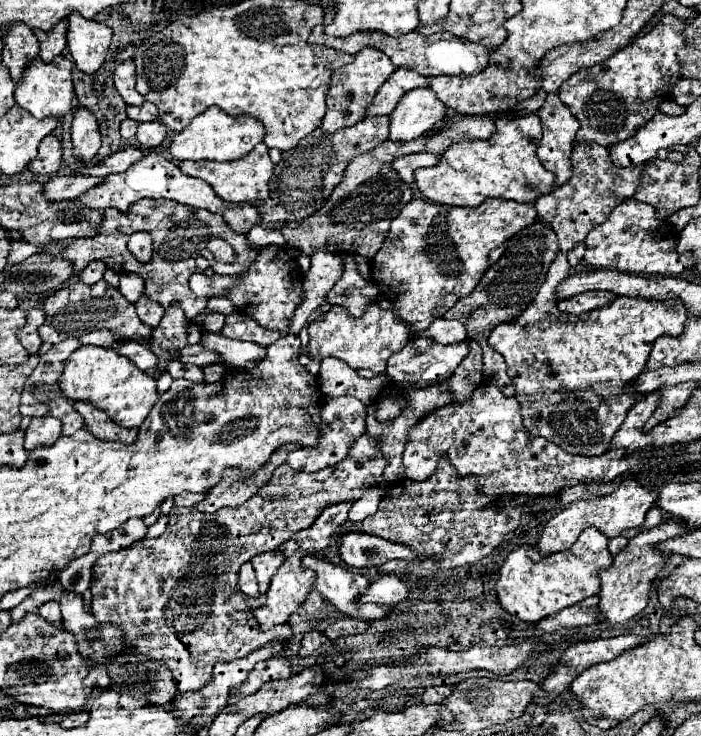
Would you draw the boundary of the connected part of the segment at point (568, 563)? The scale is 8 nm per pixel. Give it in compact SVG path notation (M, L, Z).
M587 527L571 549L551 555L541 555L533 545L517 545L499 569L497 597L501 607L527 623L537 623L563 607L579 603L599 591L599 569L611 565L611 553L607 549L607 537L595 527Z

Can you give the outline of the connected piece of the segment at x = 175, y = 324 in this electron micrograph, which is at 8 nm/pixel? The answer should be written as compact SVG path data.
M171 303L165 309L165 315L161 323L153 329L153 343L157 343L157 357L159 357L159 371L167 369L167 361L171 361L175 355L171 355L173 349L181 349L187 345L187 317L179 303Z

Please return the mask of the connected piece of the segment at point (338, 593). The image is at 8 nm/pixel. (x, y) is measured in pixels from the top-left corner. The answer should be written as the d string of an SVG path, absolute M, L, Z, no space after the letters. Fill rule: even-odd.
M305 555L301 559L301 567L315 571L313 587L341 613L357 619L379 619L389 611L389 607L375 603L357 605L357 595L365 589L365 575L353 573L317 555Z

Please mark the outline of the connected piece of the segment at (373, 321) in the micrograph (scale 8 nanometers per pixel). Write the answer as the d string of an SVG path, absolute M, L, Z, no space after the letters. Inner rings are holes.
M375 297L361 317L351 317L345 307L331 305L325 321L315 321L309 325L309 347L307 353L313 359L337 357L349 363L353 369L371 369L373 373L383 373L387 369L387 359L401 351L409 341L409 331L401 325L389 309L379 307L379 297Z

